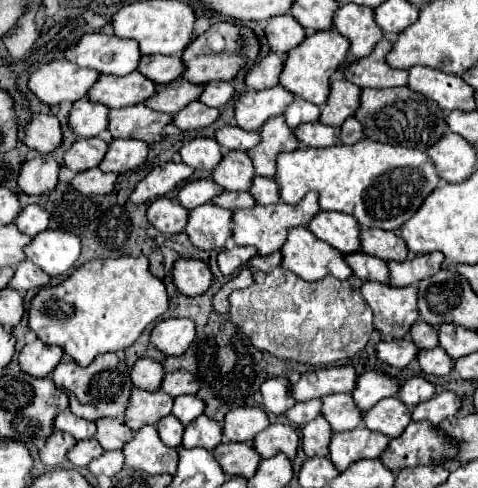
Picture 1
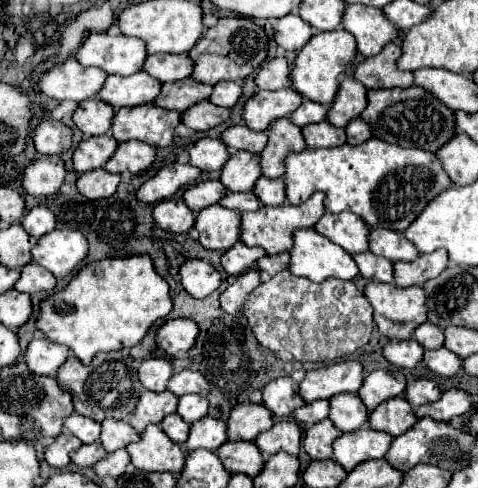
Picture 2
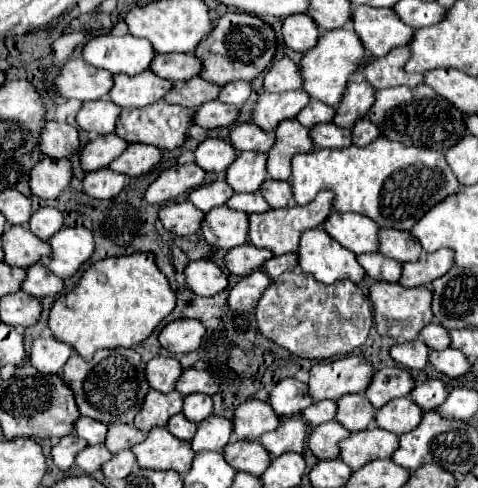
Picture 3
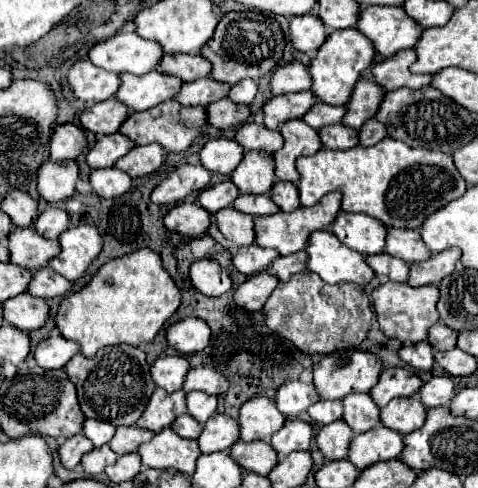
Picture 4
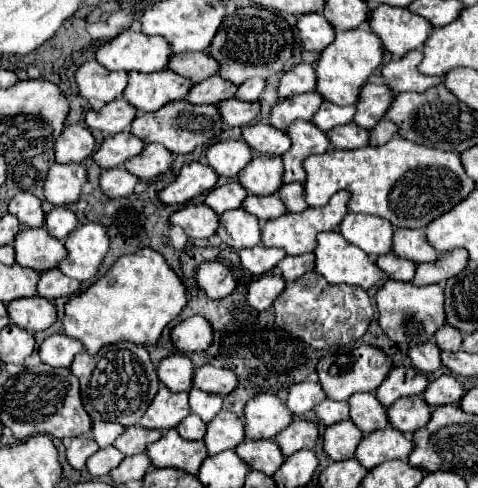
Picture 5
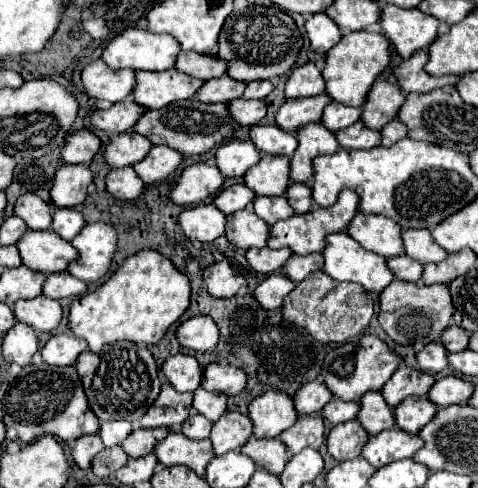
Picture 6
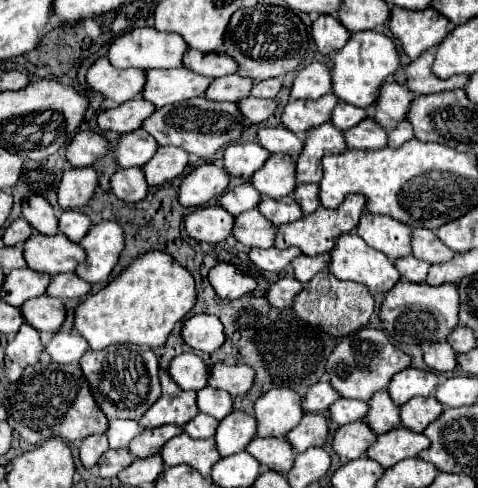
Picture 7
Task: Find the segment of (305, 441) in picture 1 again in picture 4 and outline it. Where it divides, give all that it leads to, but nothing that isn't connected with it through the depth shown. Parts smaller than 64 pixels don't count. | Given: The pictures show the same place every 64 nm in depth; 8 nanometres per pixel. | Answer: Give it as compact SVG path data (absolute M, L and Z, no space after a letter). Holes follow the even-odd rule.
M336 420L316 434L316 444L326 460L342 460L348 456L348 444L352 442L352 428L344 420Z

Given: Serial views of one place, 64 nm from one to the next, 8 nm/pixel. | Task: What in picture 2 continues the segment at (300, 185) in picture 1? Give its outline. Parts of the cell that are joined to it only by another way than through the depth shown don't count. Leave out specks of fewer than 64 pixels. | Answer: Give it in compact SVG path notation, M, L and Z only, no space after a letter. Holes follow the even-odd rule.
M370 138L360 146L338 146L322 150L304 150L286 158L286 196L292 204L302 204L316 190L326 194L328 212L354 212L366 220L372 228L390 228L404 232L408 226L390 224L412 224L416 216L434 200L440 192L452 186L438 156L420 148L402 148L388 144L378 138Z

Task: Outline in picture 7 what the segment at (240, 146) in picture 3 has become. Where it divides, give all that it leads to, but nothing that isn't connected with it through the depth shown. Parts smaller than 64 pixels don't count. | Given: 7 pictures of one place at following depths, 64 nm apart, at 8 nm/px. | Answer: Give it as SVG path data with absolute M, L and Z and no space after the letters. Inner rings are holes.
M284 126L258 130L258 142L264 148L268 148L272 154L280 152L280 154L288 154L292 158L300 156L300 152L304 148L304 142L296 134L292 134L290 130L286 130Z

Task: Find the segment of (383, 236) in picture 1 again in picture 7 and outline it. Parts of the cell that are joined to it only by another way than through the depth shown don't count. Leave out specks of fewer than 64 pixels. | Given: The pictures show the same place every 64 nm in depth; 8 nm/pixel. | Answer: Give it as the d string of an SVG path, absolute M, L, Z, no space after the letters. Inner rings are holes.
M416 228L412 231L412 252L418 259L429 264L448 262L456 256L442 240L428 228Z

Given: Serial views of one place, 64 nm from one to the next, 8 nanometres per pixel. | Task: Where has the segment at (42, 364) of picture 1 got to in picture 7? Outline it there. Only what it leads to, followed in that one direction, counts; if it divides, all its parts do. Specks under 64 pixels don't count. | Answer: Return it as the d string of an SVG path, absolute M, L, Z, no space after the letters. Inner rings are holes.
M58 332L54 334L52 342L46 346L46 352L56 364L78 362L86 350L88 350L88 342L80 334L74 334L74 332L72 334Z

